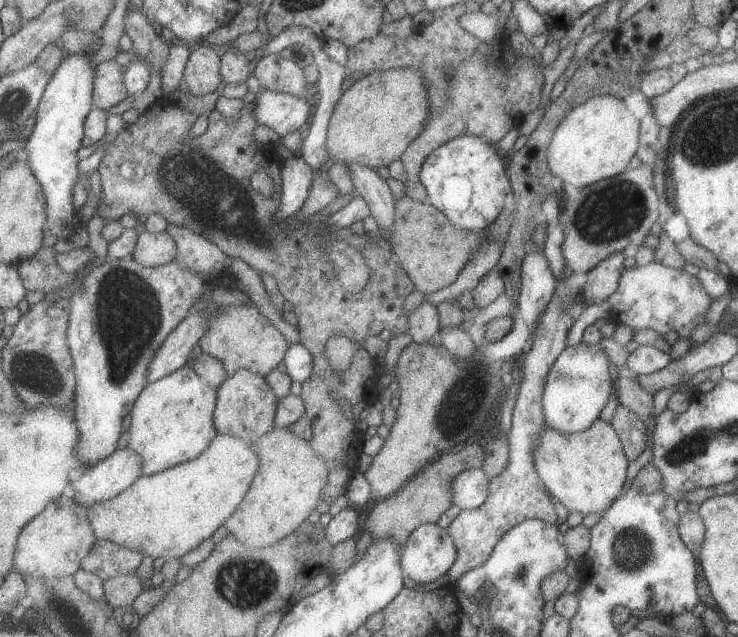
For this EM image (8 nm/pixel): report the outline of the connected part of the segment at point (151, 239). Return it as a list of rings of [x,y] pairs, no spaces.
[[[146,230],[139,238],[134,259],[144,266],[162,266],[176,261],[178,255],[178,241],[169,230],[161,233]]]

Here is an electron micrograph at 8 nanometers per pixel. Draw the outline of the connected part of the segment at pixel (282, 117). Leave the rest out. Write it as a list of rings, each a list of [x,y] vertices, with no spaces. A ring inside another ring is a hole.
[[[264,89],[253,99],[258,105],[256,114],[260,124],[272,128],[281,137],[300,130],[314,115],[313,106],[306,98],[290,93]]]

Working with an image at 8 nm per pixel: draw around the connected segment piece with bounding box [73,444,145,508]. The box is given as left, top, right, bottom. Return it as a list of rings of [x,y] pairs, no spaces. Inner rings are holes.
[[[128,444],[127,447],[118,449],[108,459],[88,468],[82,478],[74,482],[76,490],[73,493],[76,494],[75,498],[81,505],[90,508],[99,502],[108,502],[120,496],[125,490],[133,487],[144,474],[145,458]]]

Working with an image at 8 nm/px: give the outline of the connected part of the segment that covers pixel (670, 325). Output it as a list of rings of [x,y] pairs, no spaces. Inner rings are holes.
[[[656,261],[624,270],[616,292],[606,300],[612,305],[611,316],[633,329],[652,329],[662,336],[676,332],[680,339],[691,341],[694,328],[706,323],[706,312],[712,303],[697,276]]]

